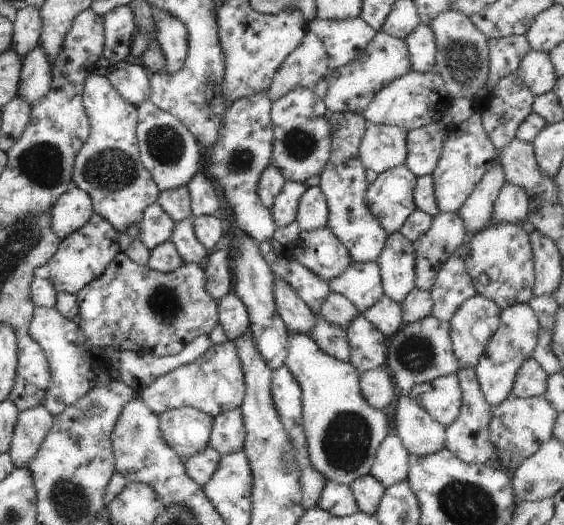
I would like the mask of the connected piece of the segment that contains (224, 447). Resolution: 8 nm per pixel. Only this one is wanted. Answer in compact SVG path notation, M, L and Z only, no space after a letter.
M230 409L212 418L207 445L221 456L241 450L245 430L240 409Z

